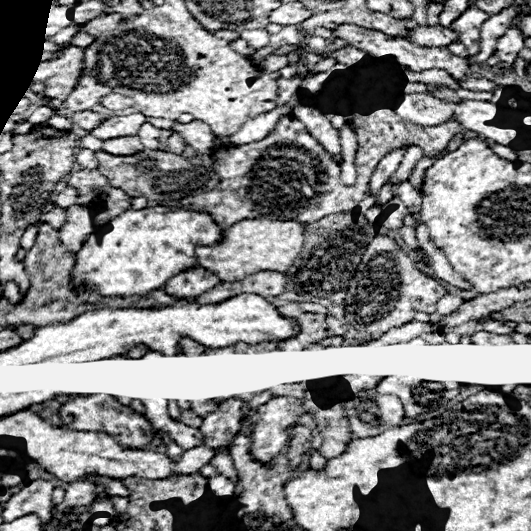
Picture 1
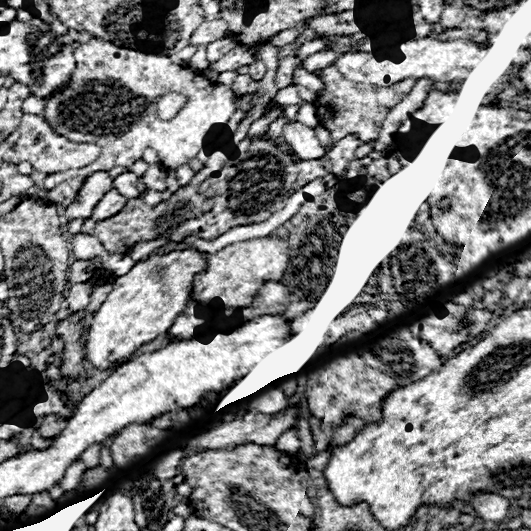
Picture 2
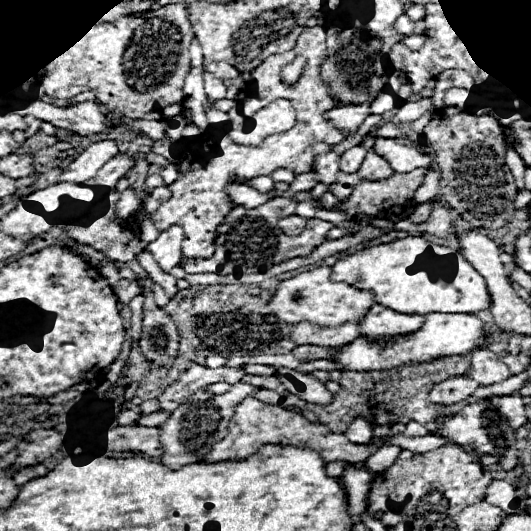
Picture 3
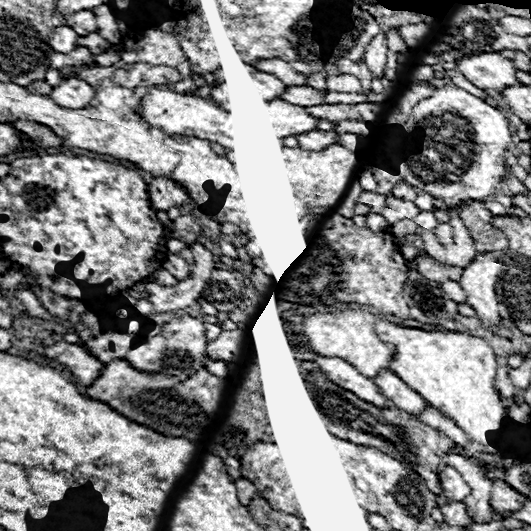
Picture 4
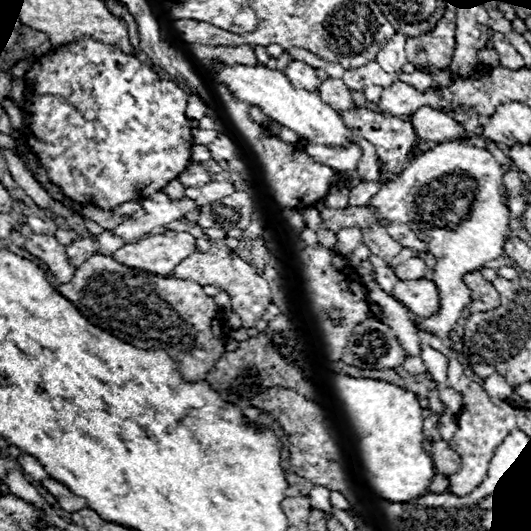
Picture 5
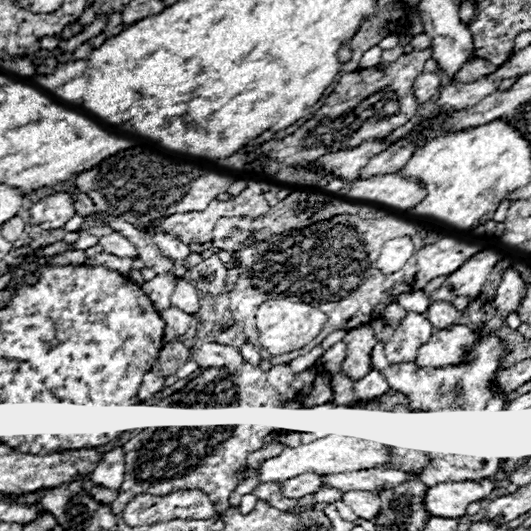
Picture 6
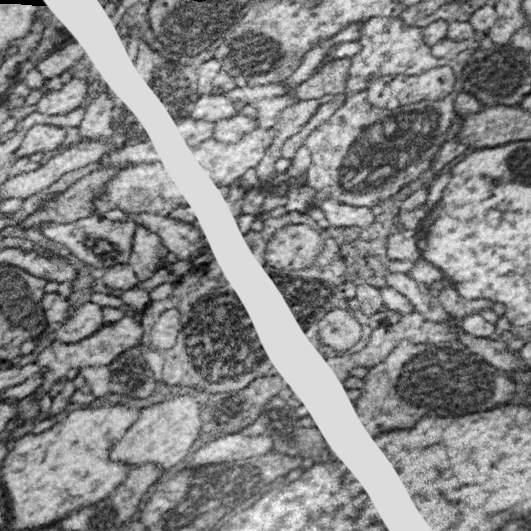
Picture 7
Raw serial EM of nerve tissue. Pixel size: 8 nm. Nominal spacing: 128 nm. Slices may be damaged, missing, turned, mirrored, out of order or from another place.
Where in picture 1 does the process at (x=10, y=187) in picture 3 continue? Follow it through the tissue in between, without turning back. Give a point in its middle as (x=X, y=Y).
(x=509, y=45)

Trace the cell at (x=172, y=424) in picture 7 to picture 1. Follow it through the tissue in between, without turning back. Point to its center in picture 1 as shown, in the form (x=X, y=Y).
(x=250, y=246)

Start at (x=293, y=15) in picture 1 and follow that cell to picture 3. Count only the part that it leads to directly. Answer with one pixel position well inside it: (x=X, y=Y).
(x=221, y=70)

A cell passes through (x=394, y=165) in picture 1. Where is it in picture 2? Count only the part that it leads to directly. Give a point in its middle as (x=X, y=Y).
(x=341, y=154)

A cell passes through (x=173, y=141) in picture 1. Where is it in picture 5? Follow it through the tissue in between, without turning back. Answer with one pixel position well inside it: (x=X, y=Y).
(x=408, y=239)

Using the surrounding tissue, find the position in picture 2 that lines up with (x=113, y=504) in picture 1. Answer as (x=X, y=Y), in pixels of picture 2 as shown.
(x=193, y=485)

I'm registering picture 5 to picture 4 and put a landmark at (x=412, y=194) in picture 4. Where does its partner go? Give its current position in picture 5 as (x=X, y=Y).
(x=404, y=236)

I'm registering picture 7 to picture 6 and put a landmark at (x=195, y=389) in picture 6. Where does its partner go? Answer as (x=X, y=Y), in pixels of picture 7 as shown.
(x=379, y=191)

